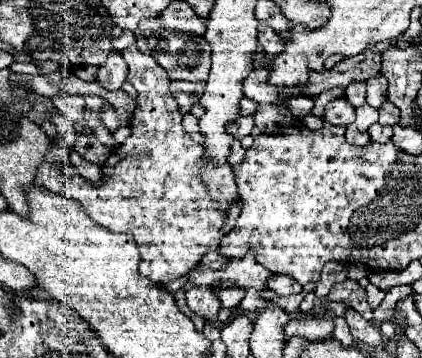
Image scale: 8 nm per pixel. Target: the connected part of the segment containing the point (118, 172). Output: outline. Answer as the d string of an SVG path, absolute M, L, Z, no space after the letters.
M136 47L124 49L122 57L128 63L127 81L130 81L138 93L138 105L136 111L130 119L130 129L132 135L118 147L114 149L112 159L102 167L104 173L104 183L100 187L92 185L86 181L80 173L74 171L70 161L66 159L64 163L70 167L68 171L68 181L66 181L66 195L72 197L74 201L82 203L88 211L88 215L100 223L102 227L110 231L124 231L132 233L138 245L140 253L140 267L138 273L142 277L148 277L154 283L168 283L172 279L178 279L186 275L192 267L200 263L200 259L208 253L218 249L220 239L224 235L224 215L232 207L232 203L240 205L240 195L238 195L238 185L232 167L226 163L222 167L208 167L210 163L204 161L202 157L202 145L194 143L190 135L182 127L182 113L180 105L172 97L168 85L170 79L166 71L154 61L150 55L142 55Z

